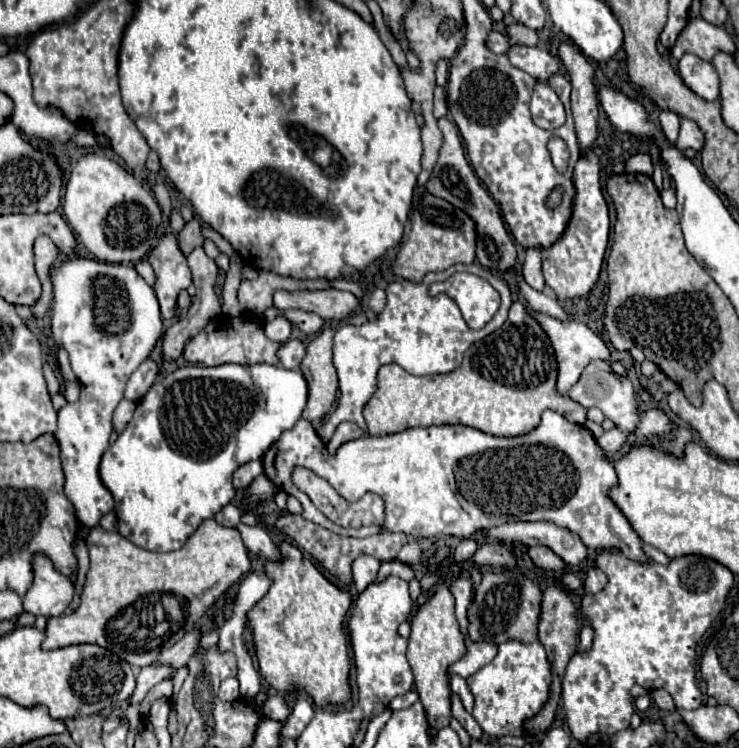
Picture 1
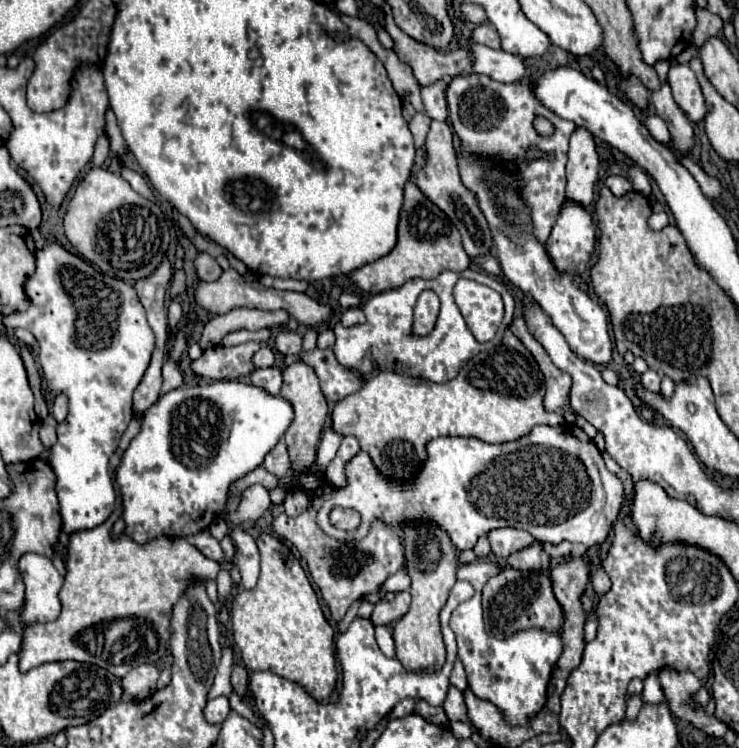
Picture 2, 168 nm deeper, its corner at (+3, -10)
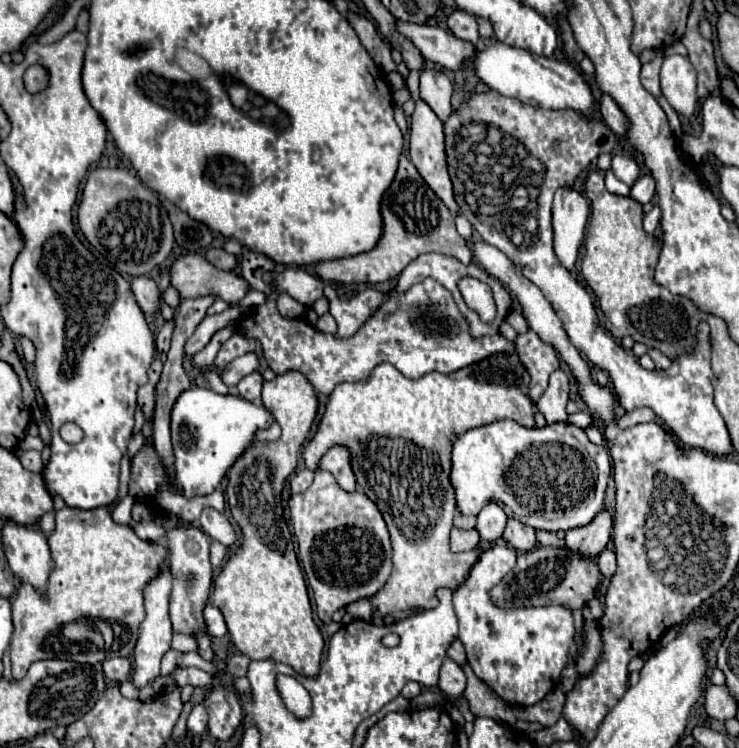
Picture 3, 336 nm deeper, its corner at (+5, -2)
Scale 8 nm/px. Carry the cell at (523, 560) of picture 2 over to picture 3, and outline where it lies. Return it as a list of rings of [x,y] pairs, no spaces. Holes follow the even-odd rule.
[[[509,516],[509,520],[507,520],[505,532],[503,532],[503,540],[505,540],[509,546],[513,546],[515,550],[521,550],[521,552],[533,550],[535,544],[537,544],[537,540],[535,540],[535,530],[533,530],[531,526],[521,524],[519,520],[515,520],[515,518],[511,518],[511,516]]]

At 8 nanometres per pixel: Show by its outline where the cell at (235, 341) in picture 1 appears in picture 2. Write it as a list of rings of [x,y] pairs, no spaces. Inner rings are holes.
[[[245,342],[239,346],[211,346],[203,350],[201,358],[191,360],[191,370],[209,380],[247,380],[255,366],[253,354],[259,342]]]

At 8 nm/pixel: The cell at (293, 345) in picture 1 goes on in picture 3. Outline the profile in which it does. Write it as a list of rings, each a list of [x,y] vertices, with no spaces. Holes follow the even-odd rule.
[[[253,372],[237,384],[237,394],[249,402],[257,402],[261,398],[261,386],[263,386],[263,376]]]

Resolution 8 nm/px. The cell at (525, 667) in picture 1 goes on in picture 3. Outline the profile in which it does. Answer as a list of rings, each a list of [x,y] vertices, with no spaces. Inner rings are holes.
[[[493,544],[489,550],[485,550],[483,554],[481,554],[481,558],[477,560],[477,564],[473,566],[473,570],[469,572],[469,578],[455,590],[455,594],[453,594],[453,608],[455,608],[455,614],[457,614],[457,618],[459,618],[459,640],[463,642],[463,646],[465,646],[465,652],[467,652],[467,662],[471,664],[471,668],[473,668],[473,672],[477,674],[477,678],[479,680],[483,680],[491,690],[495,690],[497,692],[497,696],[499,698],[503,698],[507,704],[511,704],[511,706],[533,706],[533,704],[537,704],[537,702],[541,702],[541,698],[545,698],[545,694],[547,692],[551,692],[557,684],[559,684],[559,678],[561,678],[561,670],[569,664],[569,662],[575,662],[577,658],[579,658],[579,654],[581,654],[581,648],[583,648],[583,644],[585,644],[585,632],[581,630],[581,640],[579,640],[579,644],[577,644],[577,650],[573,652],[573,636],[575,636],[575,622],[573,622],[573,610],[571,608],[567,608],[567,606],[559,606],[559,604],[553,604],[553,606],[545,606],[545,608],[535,608],[535,606],[529,606],[529,608],[499,608],[499,606],[495,606],[493,602],[491,602],[491,588],[493,586],[497,586],[503,578],[505,578],[505,574],[507,572],[511,572],[513,568],[515,568],[515,564],[517,564],[517,550],[515,548],[509,548],[509,546],[505,546],[505,544]]]

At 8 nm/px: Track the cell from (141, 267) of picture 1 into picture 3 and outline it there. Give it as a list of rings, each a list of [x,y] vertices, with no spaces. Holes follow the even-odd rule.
[[[137,276],[131,282],[131,290],[135,294],[135,300],[143,312],[155,314],[159,308],[159,290],[157,284],[149,276]]]

